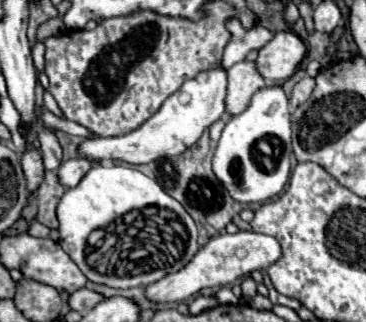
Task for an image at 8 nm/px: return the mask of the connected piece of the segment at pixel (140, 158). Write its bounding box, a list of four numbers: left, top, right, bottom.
[77,67,227,165]

